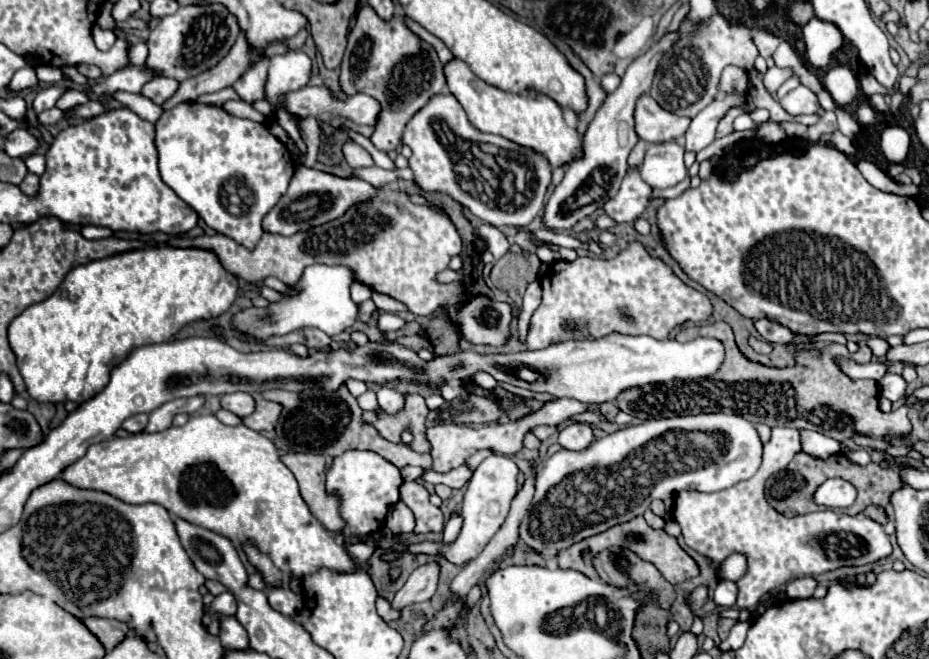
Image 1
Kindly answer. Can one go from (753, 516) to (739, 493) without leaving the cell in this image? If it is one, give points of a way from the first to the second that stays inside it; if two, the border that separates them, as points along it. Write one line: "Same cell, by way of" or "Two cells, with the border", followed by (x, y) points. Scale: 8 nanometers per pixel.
Same cell, by way of (749, 504)

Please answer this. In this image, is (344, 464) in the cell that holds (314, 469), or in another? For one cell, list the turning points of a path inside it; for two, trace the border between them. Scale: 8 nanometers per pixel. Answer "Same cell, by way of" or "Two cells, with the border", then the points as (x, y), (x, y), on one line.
Two cells, with the border (341, 520), (336, 499), (329, 497), (328, 493), (325, 493), (325, 471), (328, 470), (329, 465), (333, 462), (333, 457)

